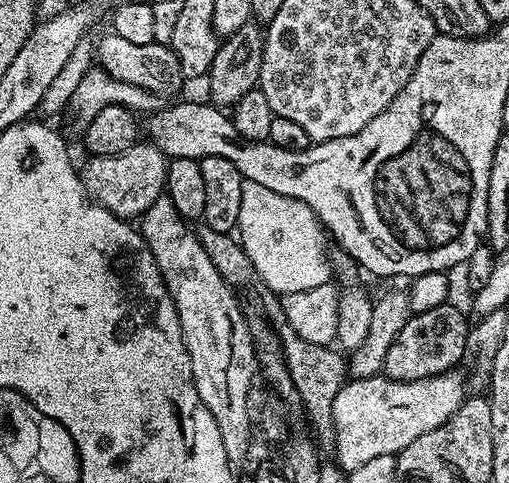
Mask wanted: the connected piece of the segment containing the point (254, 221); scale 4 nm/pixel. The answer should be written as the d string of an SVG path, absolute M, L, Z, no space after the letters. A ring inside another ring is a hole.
M243 181L242 186L244 187L244 199L240 199L240 219L238 220L236 233L240 238L242 249L246 252L248 259L254 265L257 280L262 280L263 283L266 284L265 288L270 291L293 291L295 289L312 291L312 287L331 284L332 265L328 260L328 253L326 257L326 243L322 239L322 237L324 238L324 226L322 222L318 220L317 215L312 211L312 207L308 207L308 203L304 203L300 199L288 199L288 195L276 195L276 191L268 191L268 187L260 187L260 183Z

